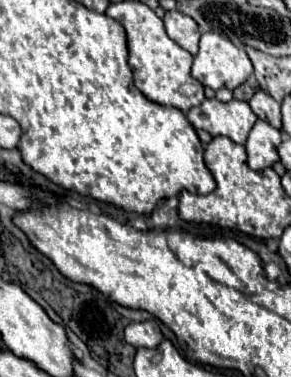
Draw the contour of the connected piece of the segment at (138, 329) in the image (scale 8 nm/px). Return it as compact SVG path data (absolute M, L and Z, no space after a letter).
M155 319L143 321L143 323L131 323L125 329L125 341L133 347L155 349L155 345L159 345L159 341L163 341L163 333Z

